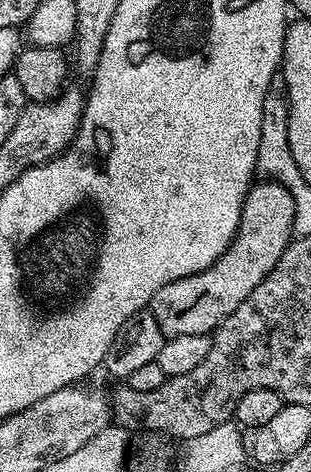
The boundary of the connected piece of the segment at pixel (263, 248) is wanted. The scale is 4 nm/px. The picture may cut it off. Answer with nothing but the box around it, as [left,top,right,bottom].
[149,179,295,338]

